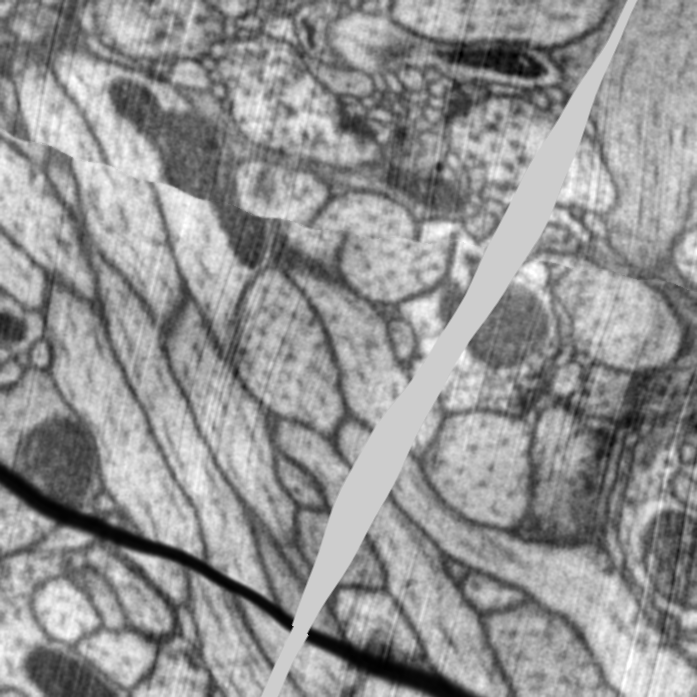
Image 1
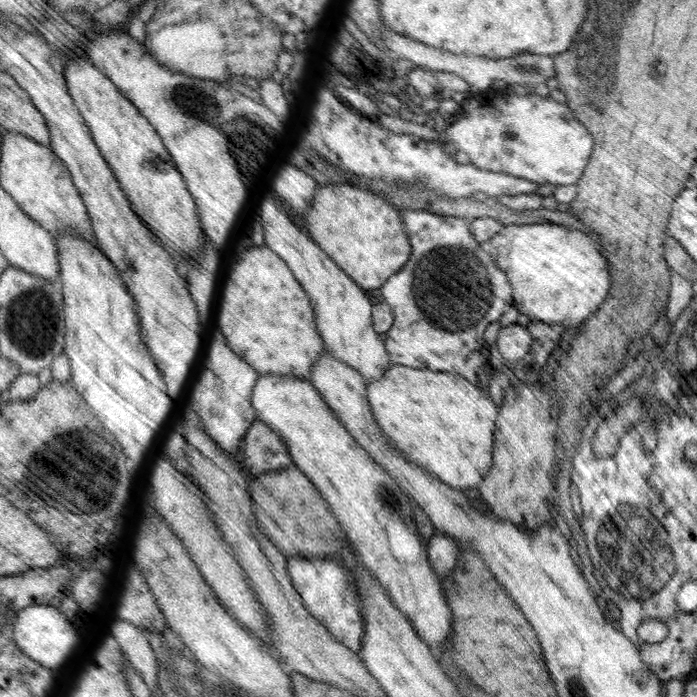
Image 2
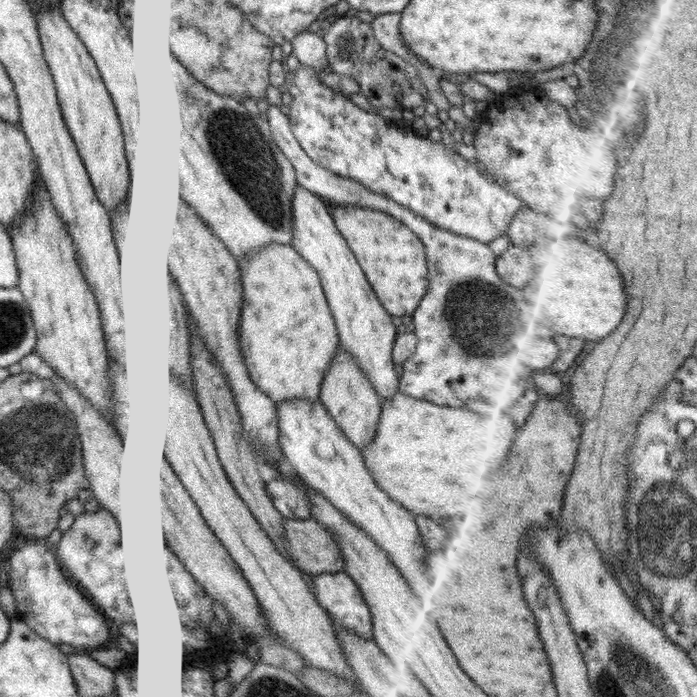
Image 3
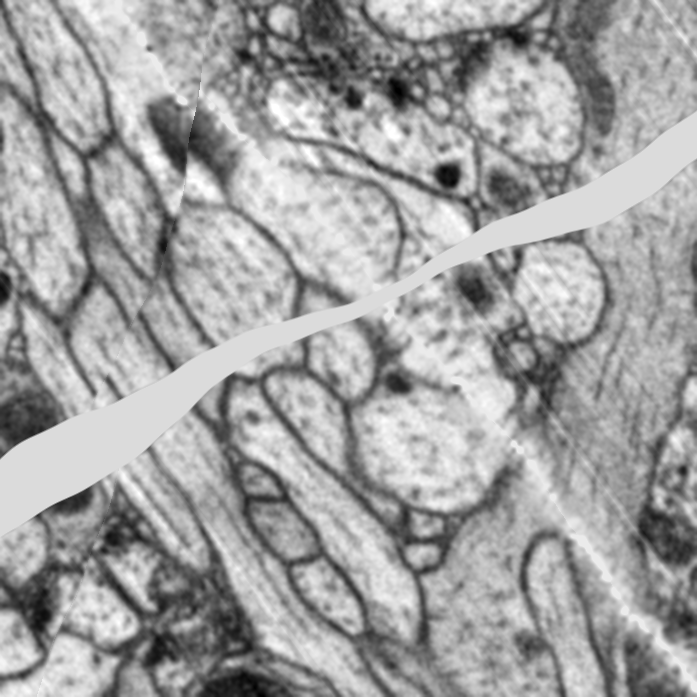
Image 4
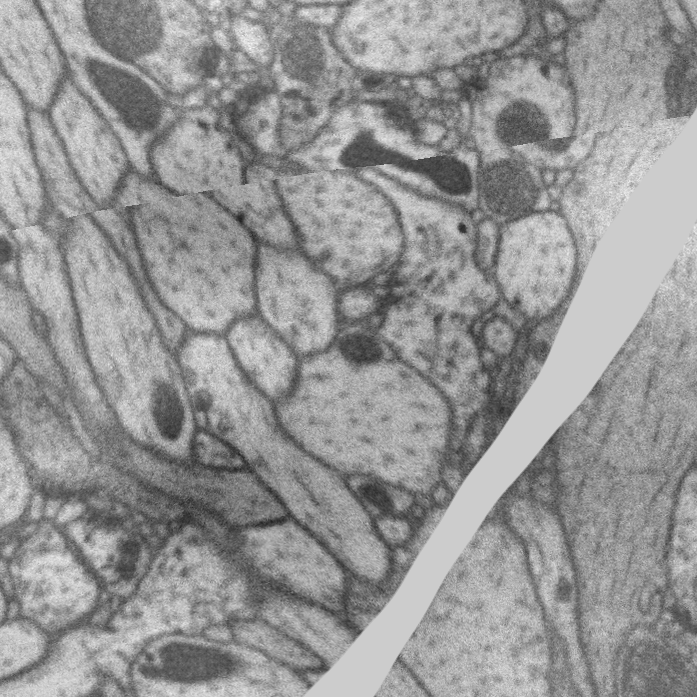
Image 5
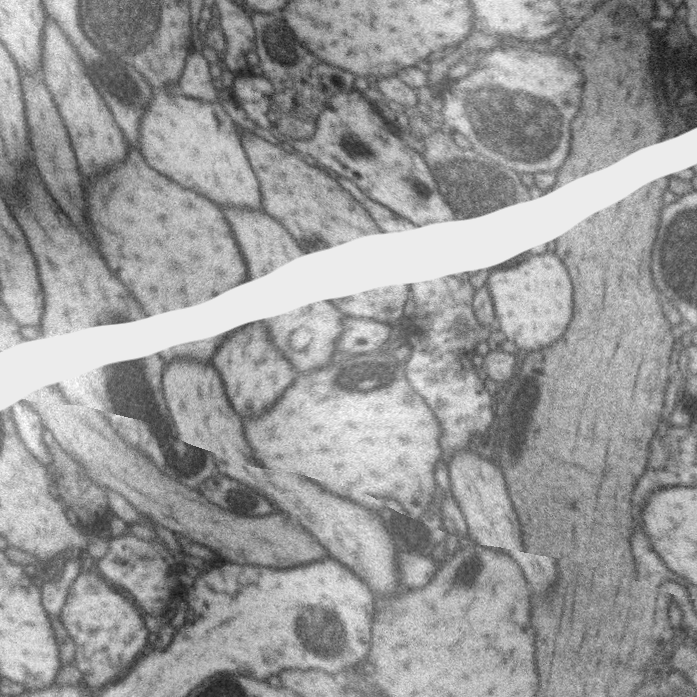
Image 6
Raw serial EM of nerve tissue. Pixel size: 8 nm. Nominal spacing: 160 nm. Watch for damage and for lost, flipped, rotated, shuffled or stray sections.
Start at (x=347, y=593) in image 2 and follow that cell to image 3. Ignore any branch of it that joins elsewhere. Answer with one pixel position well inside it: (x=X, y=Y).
(x=339, y=595)

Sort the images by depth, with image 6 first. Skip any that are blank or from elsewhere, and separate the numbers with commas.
6, 5, 4, 3, 2, 1

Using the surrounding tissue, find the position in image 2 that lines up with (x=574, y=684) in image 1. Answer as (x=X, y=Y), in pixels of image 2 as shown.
(x=534, y=670)

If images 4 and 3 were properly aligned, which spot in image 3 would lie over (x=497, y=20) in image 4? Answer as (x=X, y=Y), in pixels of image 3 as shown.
(x=518, y=65)

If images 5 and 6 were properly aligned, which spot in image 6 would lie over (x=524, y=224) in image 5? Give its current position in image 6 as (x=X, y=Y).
(x=529, y=269)

